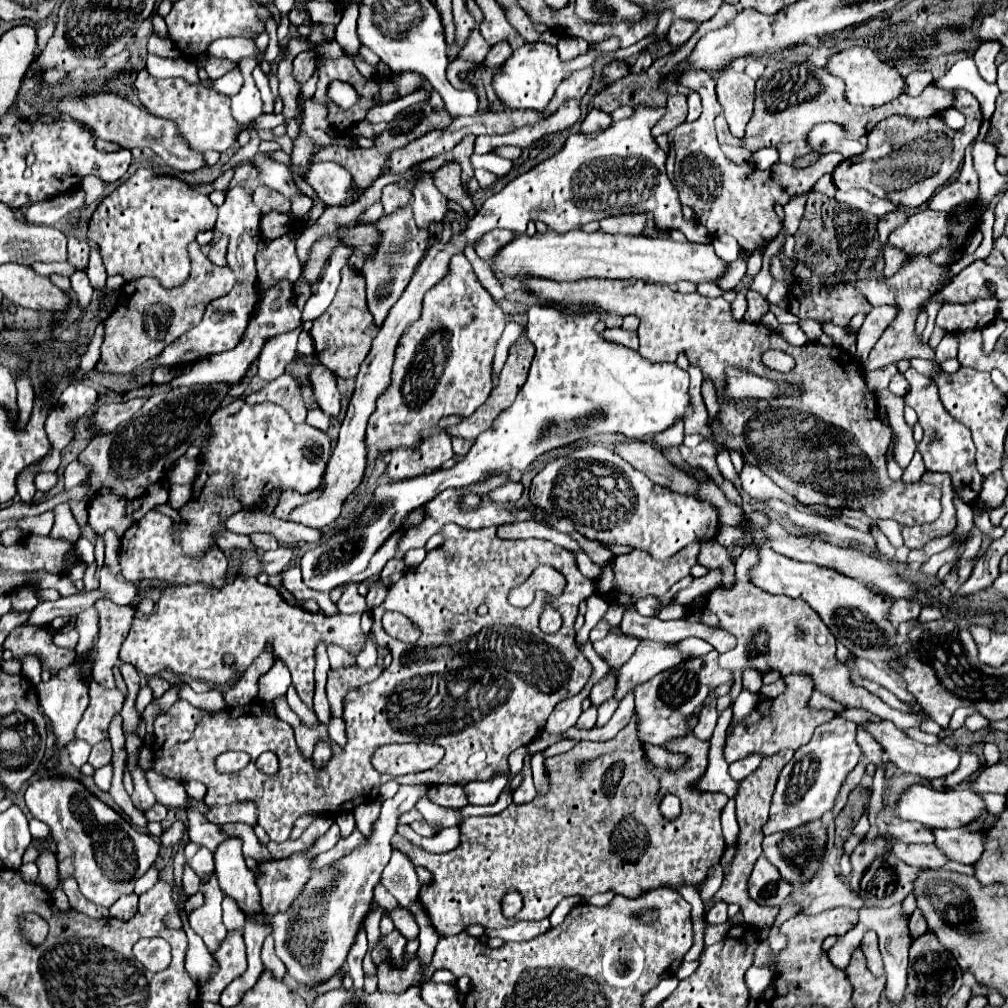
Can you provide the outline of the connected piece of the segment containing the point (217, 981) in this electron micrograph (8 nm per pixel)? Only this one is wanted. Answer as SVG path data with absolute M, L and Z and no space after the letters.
M242 930L228 932L226 938L220 942L220 948L212 954L218 962L218 972L200 988L202 1002L218 1002L222 990L244 972L246 968L246 948Z

